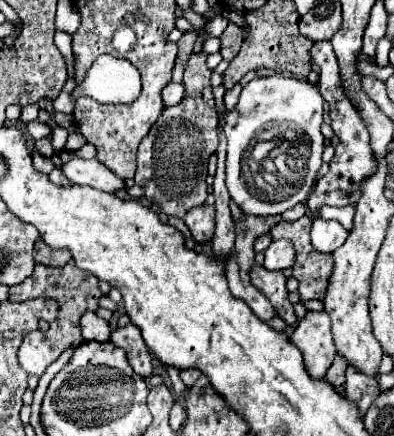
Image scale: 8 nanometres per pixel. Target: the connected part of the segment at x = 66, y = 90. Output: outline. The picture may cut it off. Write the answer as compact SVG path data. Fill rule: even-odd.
M72 74L72 78L66 80L66 84L64 84L60 96L54 100L54 110L72 114L72 110L74 110L74 98L72 98L72 92L74 92L76 86L78 86L78 84L76 84L76 78L74 78L74 74Z

